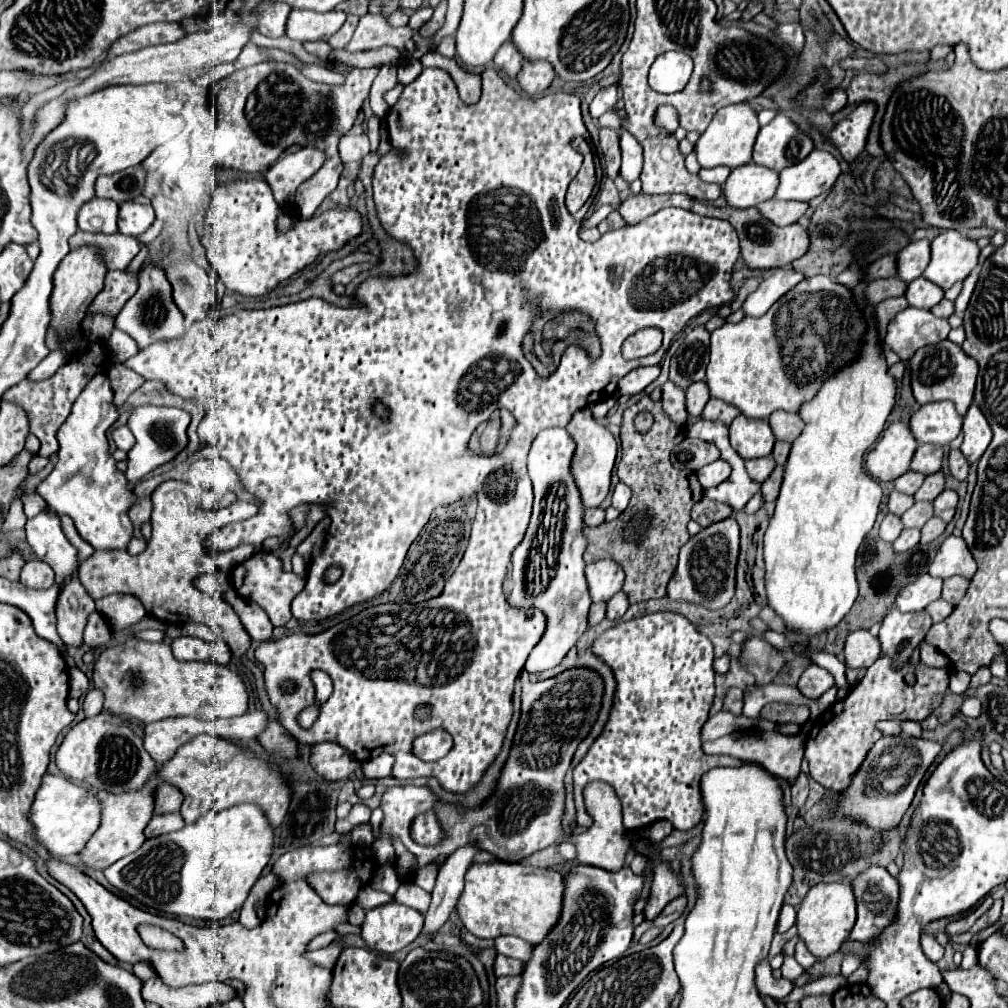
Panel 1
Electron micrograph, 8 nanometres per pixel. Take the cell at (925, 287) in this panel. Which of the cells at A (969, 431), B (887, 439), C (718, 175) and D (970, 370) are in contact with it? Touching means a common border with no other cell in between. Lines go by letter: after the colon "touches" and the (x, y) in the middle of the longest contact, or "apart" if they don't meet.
A: apart
B: apart
C: apart
D: apart

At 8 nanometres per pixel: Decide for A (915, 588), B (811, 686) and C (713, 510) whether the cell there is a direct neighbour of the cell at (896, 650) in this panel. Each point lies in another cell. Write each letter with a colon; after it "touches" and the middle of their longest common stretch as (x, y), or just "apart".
A: touches (908, 611)
B: apart
C: apart

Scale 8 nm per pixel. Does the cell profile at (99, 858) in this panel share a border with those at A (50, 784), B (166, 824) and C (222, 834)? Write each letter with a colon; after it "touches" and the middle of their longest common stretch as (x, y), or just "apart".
A: touches (99, 820)
B: touches (146, 826)
C: touches (126, 856)

